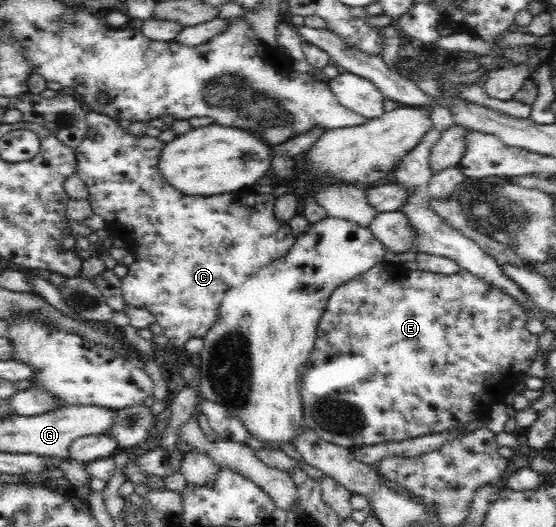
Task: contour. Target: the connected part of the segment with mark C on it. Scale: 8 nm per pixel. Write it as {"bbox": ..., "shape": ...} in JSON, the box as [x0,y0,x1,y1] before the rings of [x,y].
{"bbox":[75,111,296,354],"shape":[[[93,111],[87,113],[86,122],[86,136],[75,148],[75,170],[88,189],[87,199],[93,213],[102,216],[115,240],[134,257],[126,276],[121,278],[124,302],[127,306],[149,310],[162,327],[162,334],[170,339],[172,348],[186,354],[184,344],[190,338],[203,338],[216,322],[224,292],[240,286],[250,274],[258,274],[272,260],[282,258],[295,246],[296,238],[286,222],[279,224],[275,219],[276,198],[269,191],[249,188],[222,196],[182,194],[160,174],[158,161],[164,141],[146,134],[142,137],[128,134],[113,118]]]}

